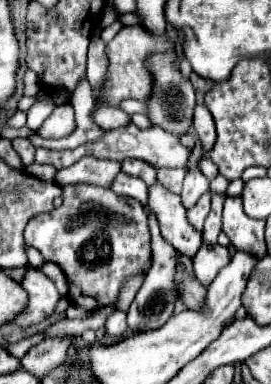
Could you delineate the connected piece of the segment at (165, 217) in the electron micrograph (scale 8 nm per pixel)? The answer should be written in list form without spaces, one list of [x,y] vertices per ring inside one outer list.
[[[154,183],[150,187],[150,199],[148,209],[158,217],[162,237],[180,253],[186,257],[194,257],[198,249],[202,247],[204,239],[202,233],[196,231],[188,219],[186,209],[182,207],[182,201],[178,195],[166,191],[160,183]]]

